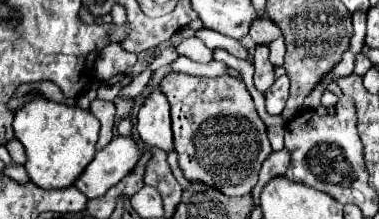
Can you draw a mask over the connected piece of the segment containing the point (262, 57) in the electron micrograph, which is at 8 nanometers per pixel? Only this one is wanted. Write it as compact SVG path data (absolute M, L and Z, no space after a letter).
M257 45L255 47L253 65L255 65L255 87L261 93L265 93L275 81L275 71L273 71L273 65L269 63L269 49L267 49L267 45Z

